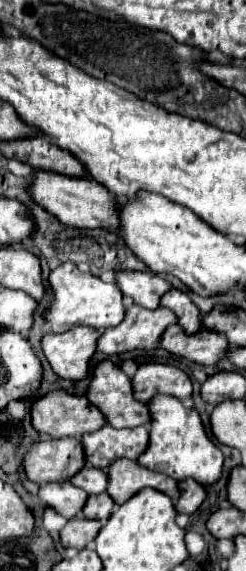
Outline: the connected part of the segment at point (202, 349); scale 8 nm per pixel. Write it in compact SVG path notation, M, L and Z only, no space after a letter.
M169 325L161 337L161 347L193 363L215 365L219 355L229 349L229 341L223 333L211 329L199 329L199 333L189 335L179 325Z

